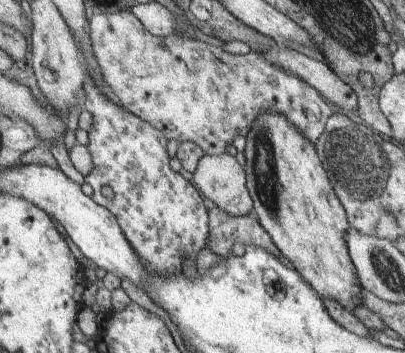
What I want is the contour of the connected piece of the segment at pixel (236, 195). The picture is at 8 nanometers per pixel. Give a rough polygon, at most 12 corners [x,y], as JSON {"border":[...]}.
{"border":[[231,153],[205,155],[193,185],[231,216],[255,209]]}

